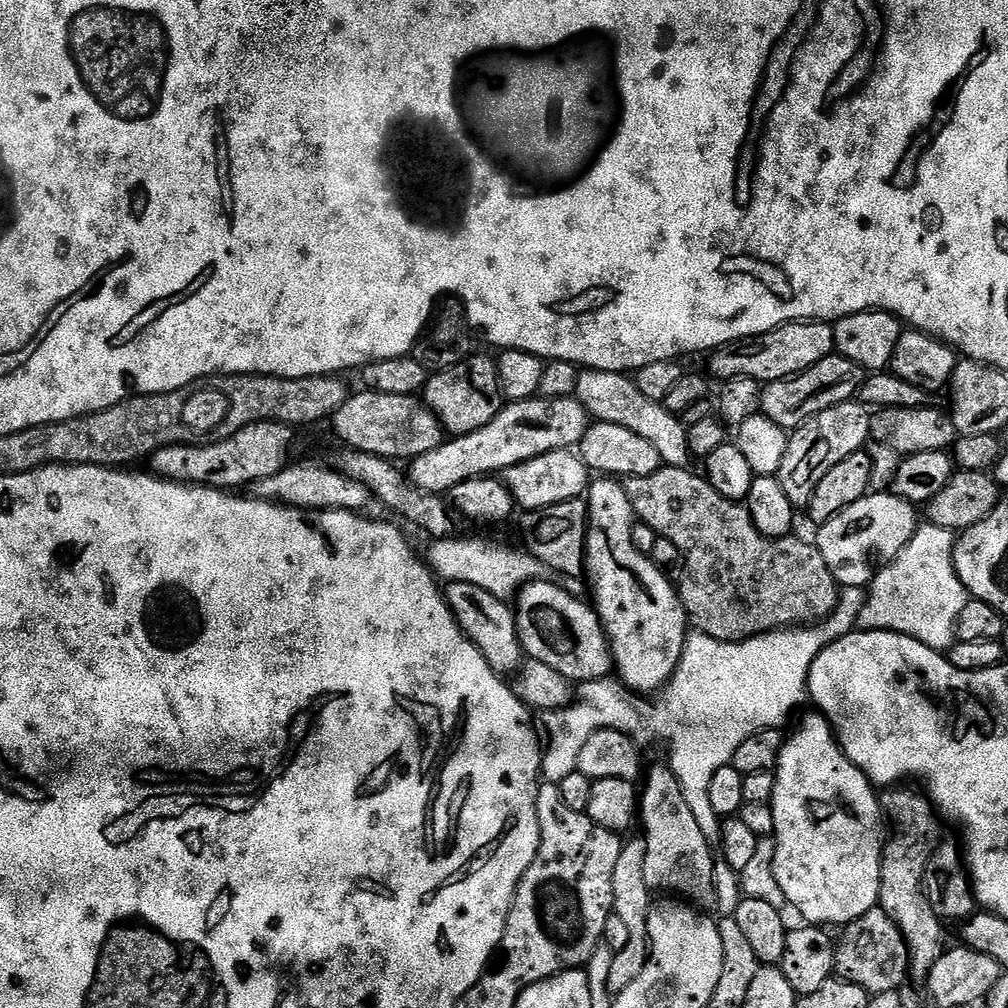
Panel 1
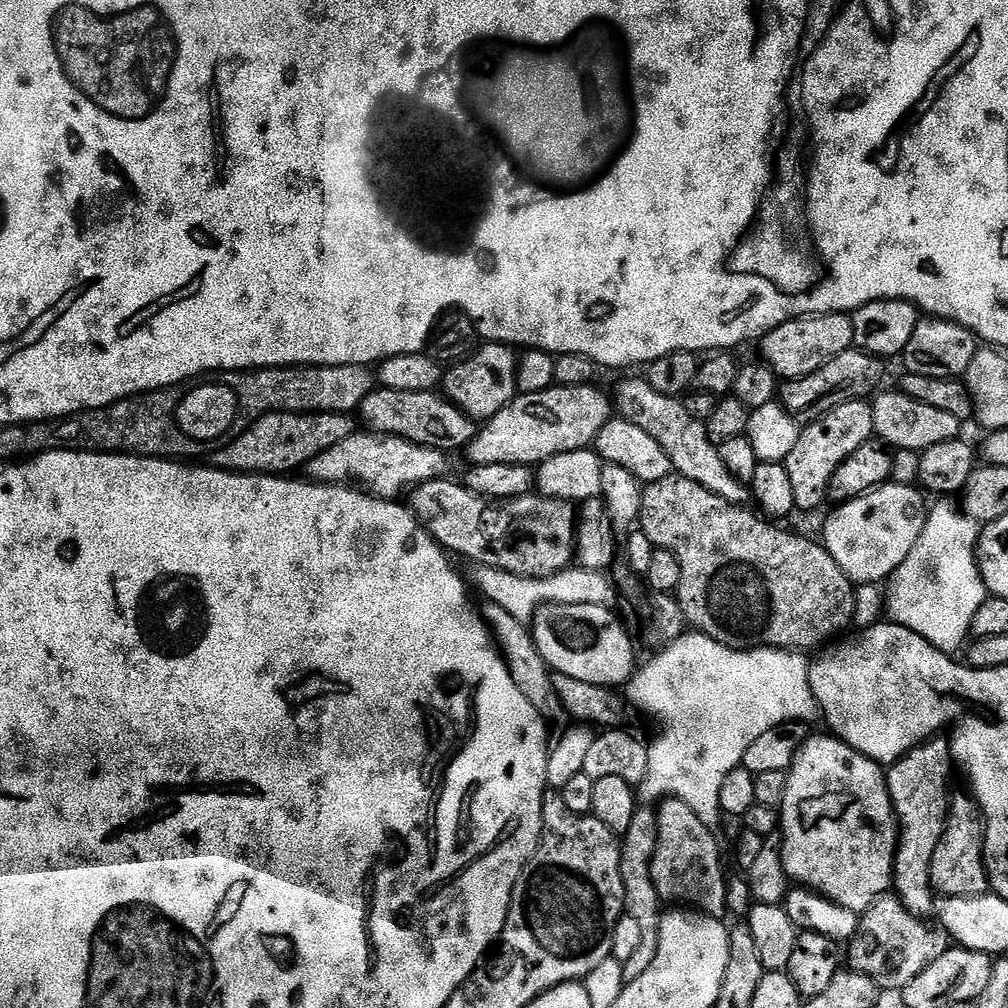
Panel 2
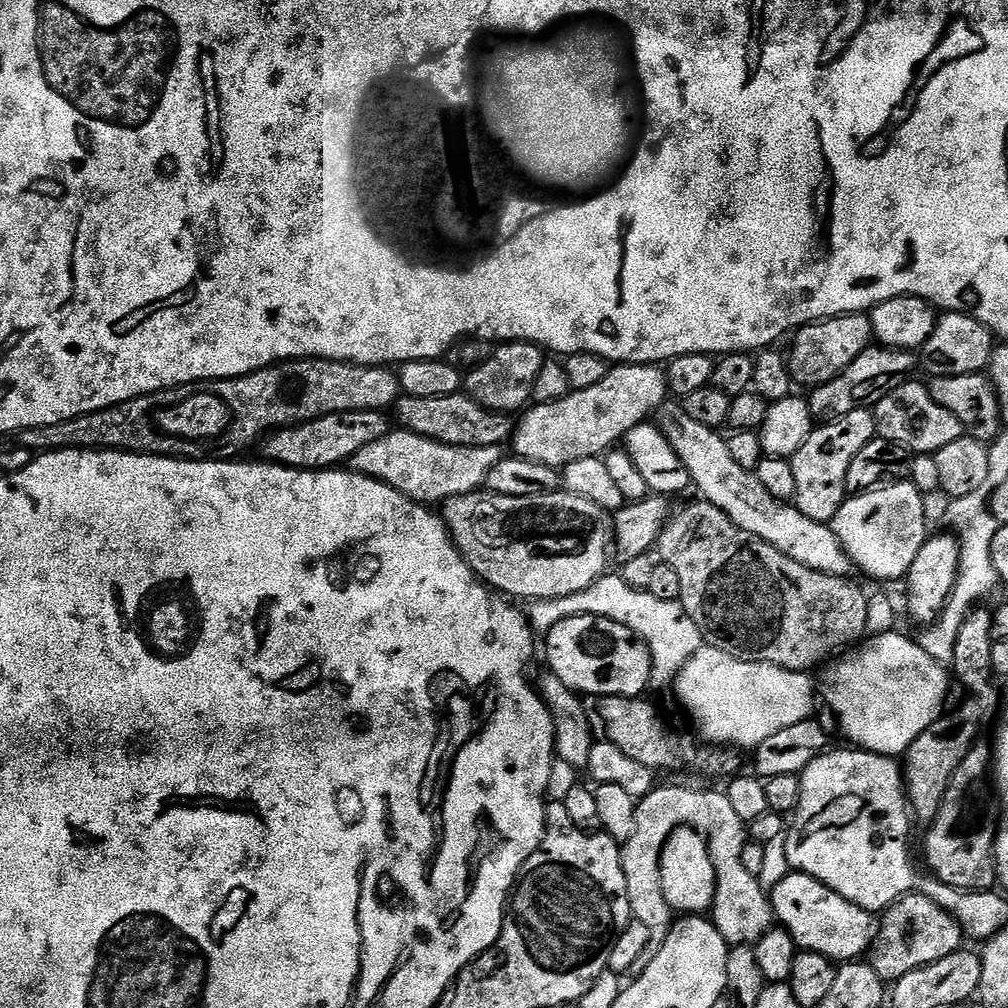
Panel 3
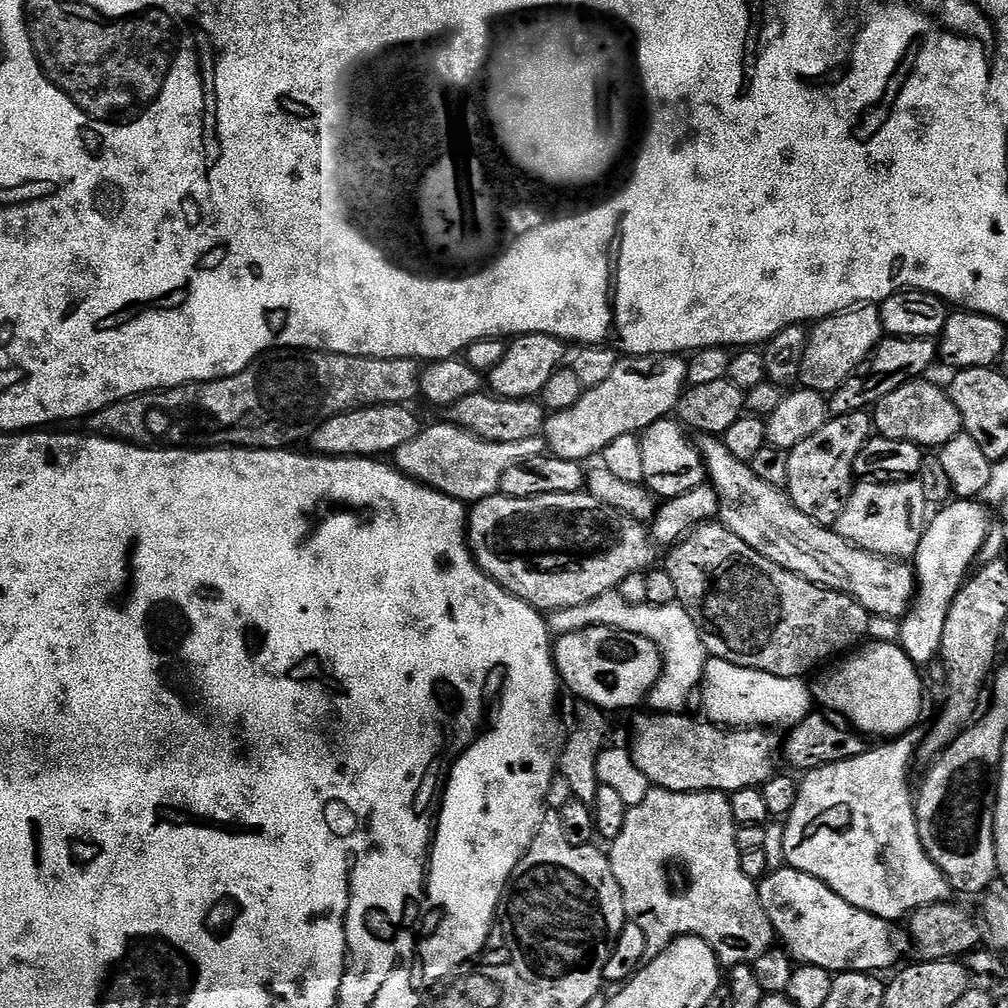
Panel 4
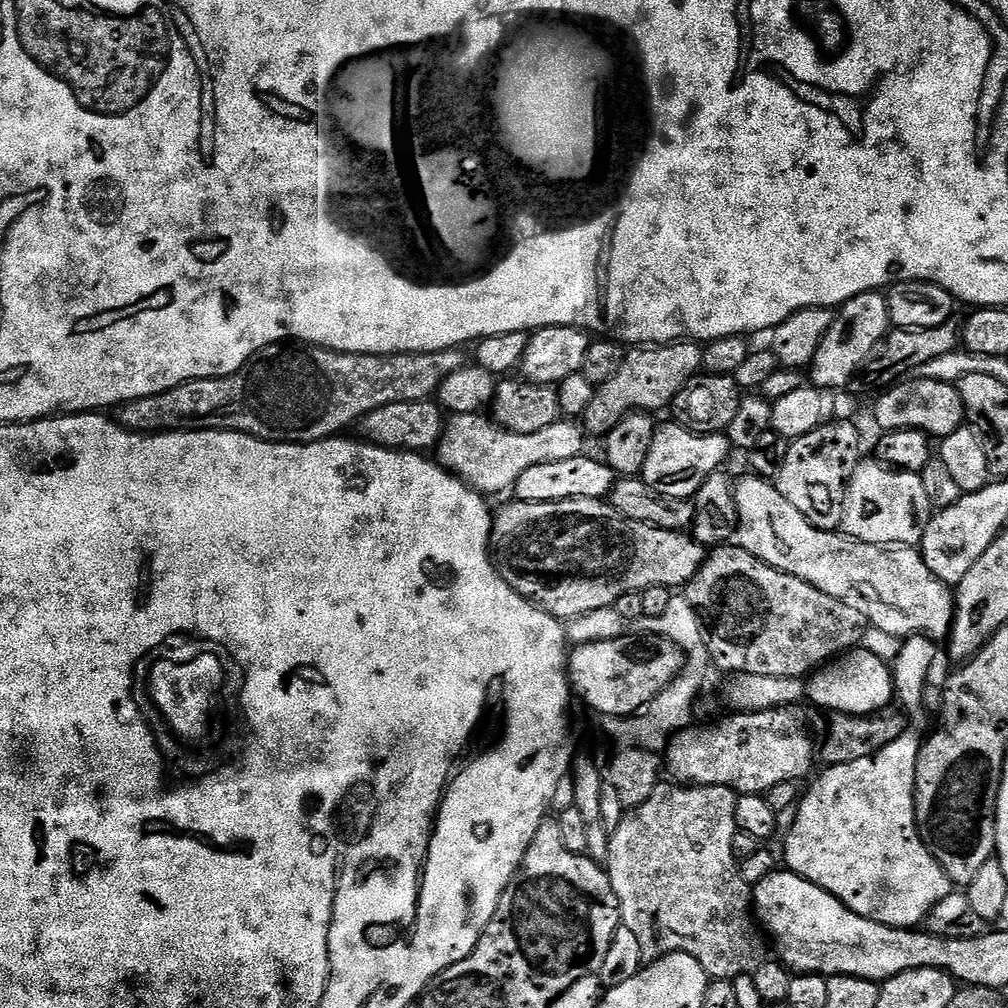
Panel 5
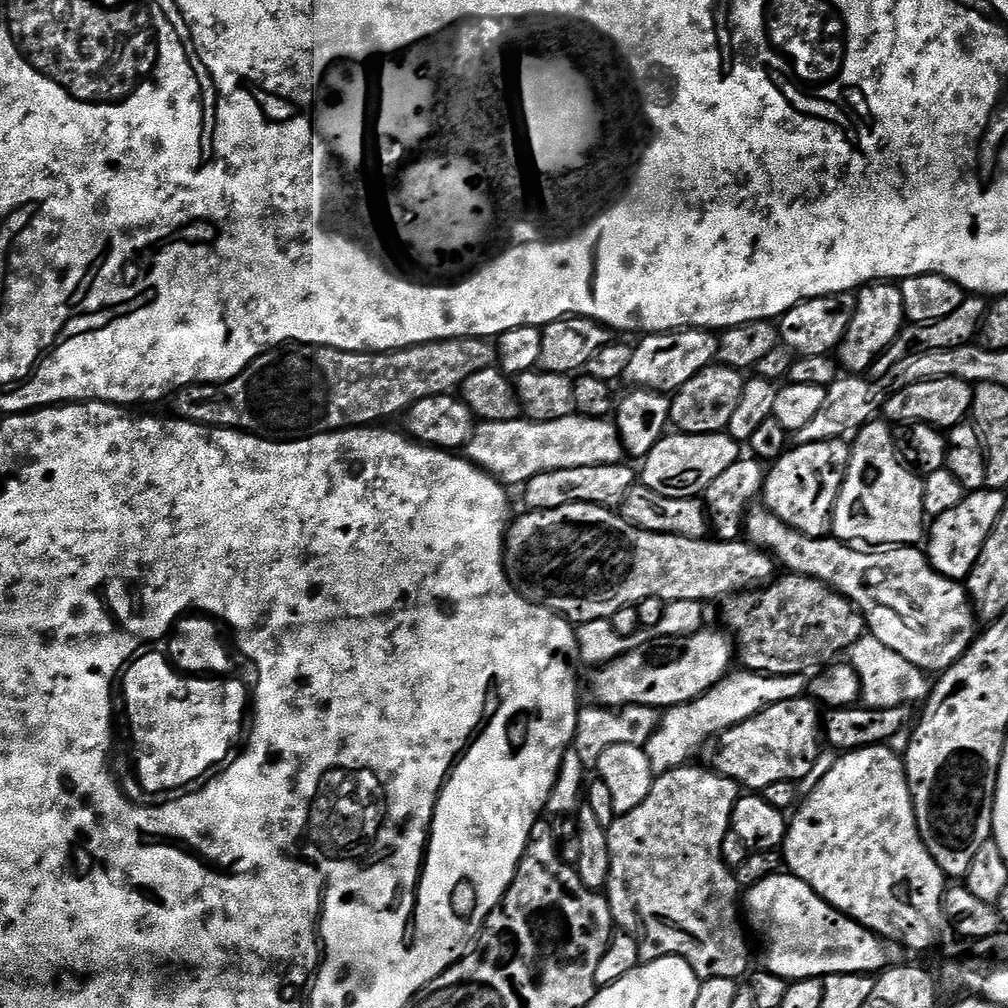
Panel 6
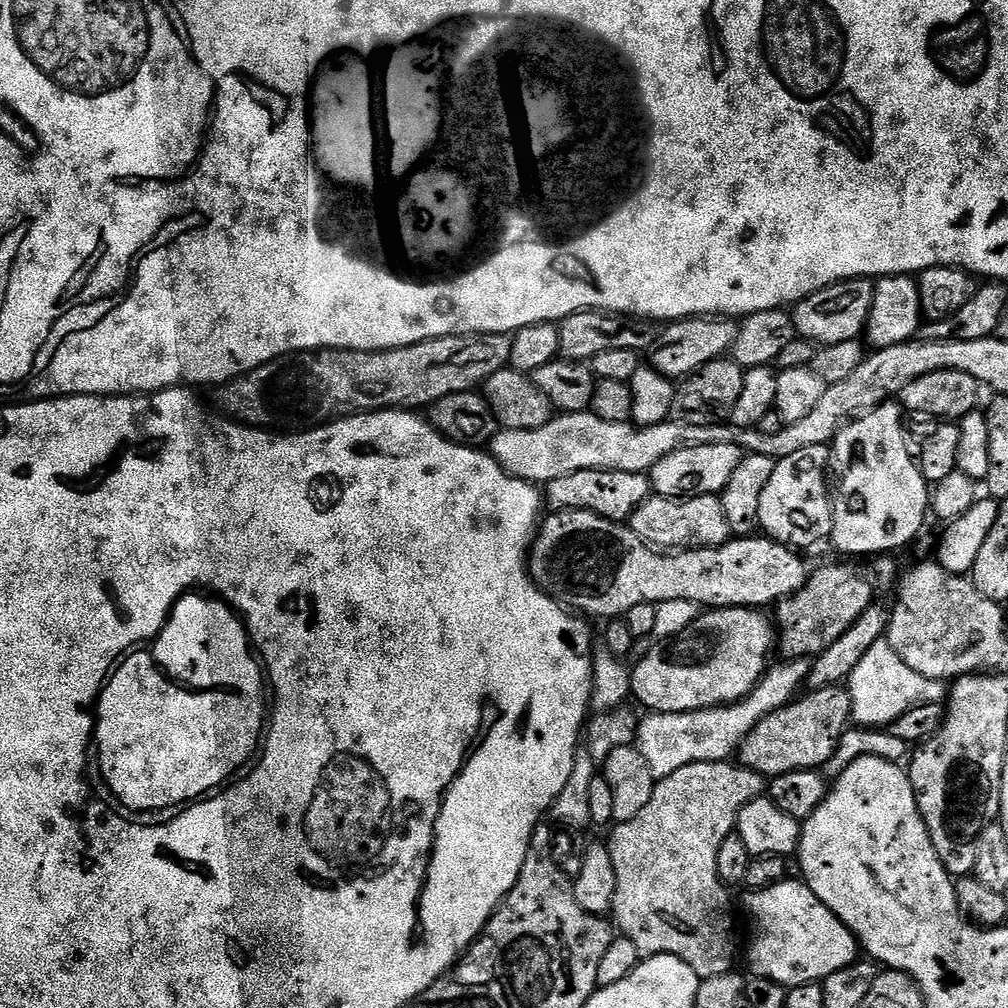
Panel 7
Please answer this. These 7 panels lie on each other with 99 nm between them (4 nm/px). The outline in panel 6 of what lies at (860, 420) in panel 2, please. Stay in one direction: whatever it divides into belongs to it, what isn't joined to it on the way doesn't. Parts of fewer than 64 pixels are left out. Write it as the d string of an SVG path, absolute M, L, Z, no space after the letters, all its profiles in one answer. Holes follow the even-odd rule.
M844 438L789 447L767 469L762 493L763 507L769 508L775 516L782 518L782 522L802 534L827 537L832 530L832 515L851 457L852 449Z

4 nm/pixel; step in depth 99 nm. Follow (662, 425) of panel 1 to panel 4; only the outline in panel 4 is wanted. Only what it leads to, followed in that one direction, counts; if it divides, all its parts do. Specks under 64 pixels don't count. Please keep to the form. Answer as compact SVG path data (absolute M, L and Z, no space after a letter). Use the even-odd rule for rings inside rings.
M700 436L698 447L707 479L720 499L719 523L738 534L746 546L812 584L853 596L873 616L903 618L908 615L916 594L916 574L911 563L876 556L851 544L831 527L814 522L794 506L785 489L762 482L762 478L754 474L751 463L734 458L721 437Z

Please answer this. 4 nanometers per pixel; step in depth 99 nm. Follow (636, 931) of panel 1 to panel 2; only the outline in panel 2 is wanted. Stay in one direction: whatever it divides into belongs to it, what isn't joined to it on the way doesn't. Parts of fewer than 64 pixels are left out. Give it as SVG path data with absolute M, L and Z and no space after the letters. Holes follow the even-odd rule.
M637 807L634 822L630 822L630 830L622 837L620 846L620 869L622 870L622 886L624 887L624 907L626 915L638 922L642 930L642 942L636 947L630 959L623 961L625 981L637 980L650 970L650 962L654 962L654 954L658 950L658 930L662 915L662 901L656 893L652 881L652 855L656 849L656 814L650 807Z

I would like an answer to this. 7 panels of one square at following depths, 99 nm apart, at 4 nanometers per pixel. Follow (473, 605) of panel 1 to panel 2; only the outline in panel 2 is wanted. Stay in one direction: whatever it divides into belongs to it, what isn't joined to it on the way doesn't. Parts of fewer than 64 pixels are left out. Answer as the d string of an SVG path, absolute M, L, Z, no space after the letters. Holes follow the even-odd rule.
M489 602L485 603L484 606L485 608L482 608L484 622L487 624L488 631L491 632L492 639L496 647L500 649L500 654L514 678L514 686L518 686L518 690L522 690L522 695L530 701L530 706L534 706L534 710L538 710L545 721L551 722L553 725L555 725L554 723L560 724L563 720L567 721L569 719L568 711L564 709L554 690L554 682L552 681L554 673L538 650L532 637L531 627L516 620L502 606Z

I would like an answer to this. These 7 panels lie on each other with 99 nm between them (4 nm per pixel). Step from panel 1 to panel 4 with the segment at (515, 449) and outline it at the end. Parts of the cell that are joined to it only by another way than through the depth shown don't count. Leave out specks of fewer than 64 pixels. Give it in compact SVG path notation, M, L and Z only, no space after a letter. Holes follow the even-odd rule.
M683 355L617 359L606 382L587 389L570 410L553 412L545 419L543 439L551 455L588 462L591 456L599 457L614 438L635 436L654 426L654 422L669 419L687 384L688 365Z

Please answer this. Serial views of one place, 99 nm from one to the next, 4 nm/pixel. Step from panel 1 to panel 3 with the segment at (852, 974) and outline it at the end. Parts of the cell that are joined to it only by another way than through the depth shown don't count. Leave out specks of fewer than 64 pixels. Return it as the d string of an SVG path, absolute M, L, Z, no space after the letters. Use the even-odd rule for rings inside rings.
M909 894L884 909L878 920L876 938L866 953L866 962L885 982L906 978L910 970L930 966L965 947L966 937L952 913L923 894Z

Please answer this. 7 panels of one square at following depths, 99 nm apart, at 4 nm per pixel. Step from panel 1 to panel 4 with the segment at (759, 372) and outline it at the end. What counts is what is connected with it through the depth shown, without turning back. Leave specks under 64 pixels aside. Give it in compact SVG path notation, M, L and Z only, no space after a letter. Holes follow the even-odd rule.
M861 304L815 321L811 325L802 354L799 383L825 394L838 390L838 386L842 386L842 382L846 382L846 378L850 378L856 367L875 350L884 335L880 309L876 304Z

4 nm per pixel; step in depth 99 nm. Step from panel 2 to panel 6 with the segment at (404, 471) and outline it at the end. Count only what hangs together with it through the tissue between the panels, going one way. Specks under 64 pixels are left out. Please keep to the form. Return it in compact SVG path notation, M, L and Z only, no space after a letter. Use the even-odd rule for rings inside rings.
M573 414L550 422L521 418L510 422L477 423L466 445L467 459L476 467L496 477L505 486L523 486L534 474L546 470L570 470L573 466L619 464L626 453L615 423L611 419L595 420Z

